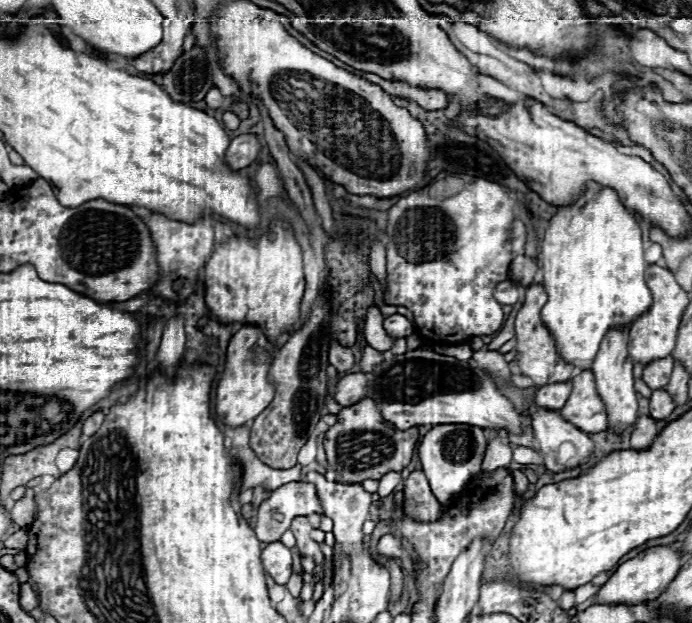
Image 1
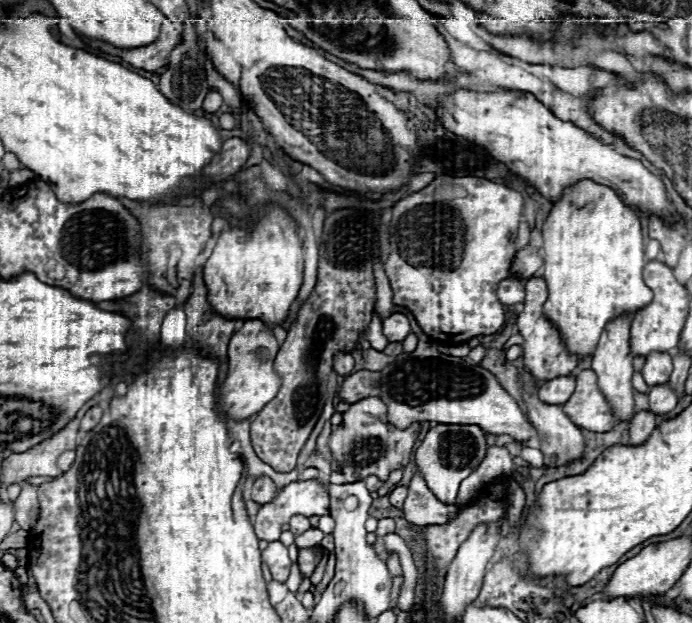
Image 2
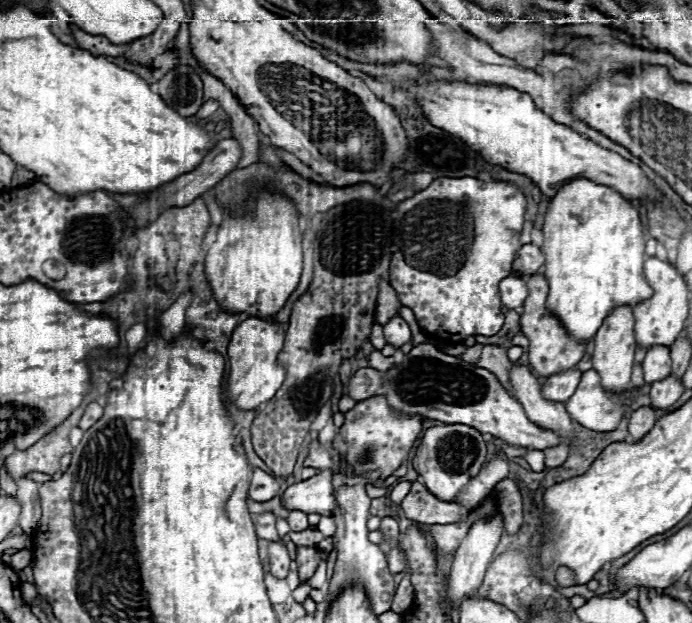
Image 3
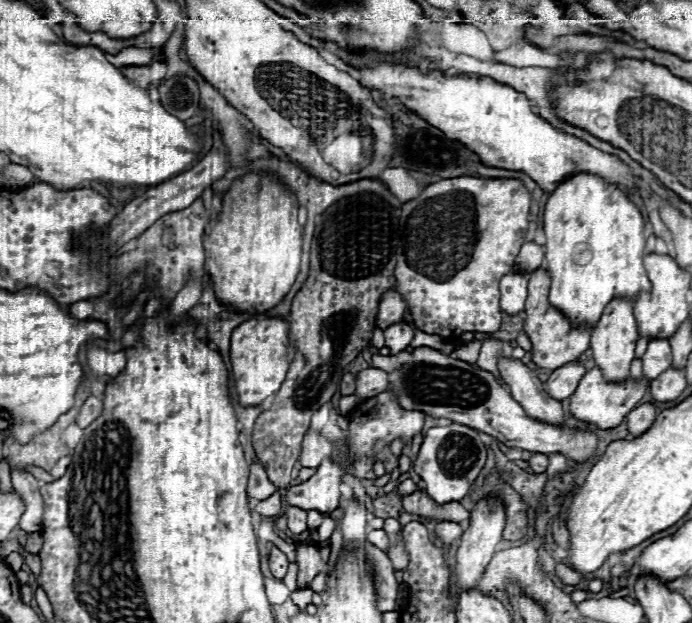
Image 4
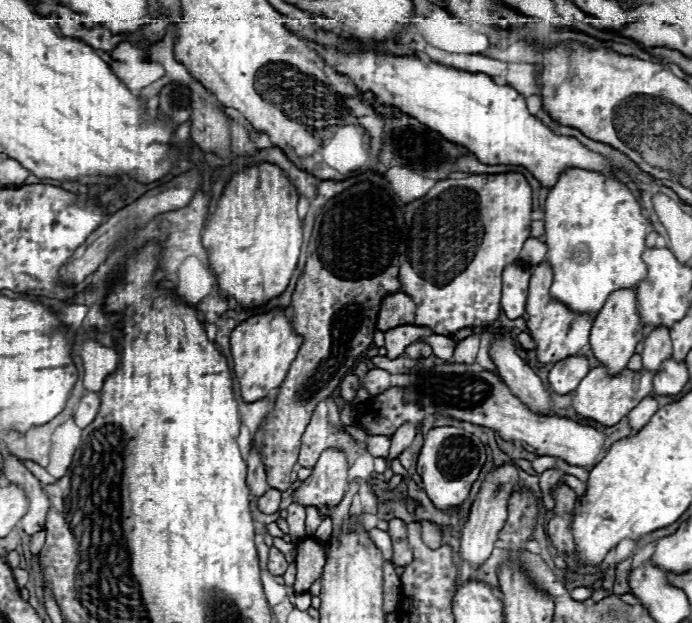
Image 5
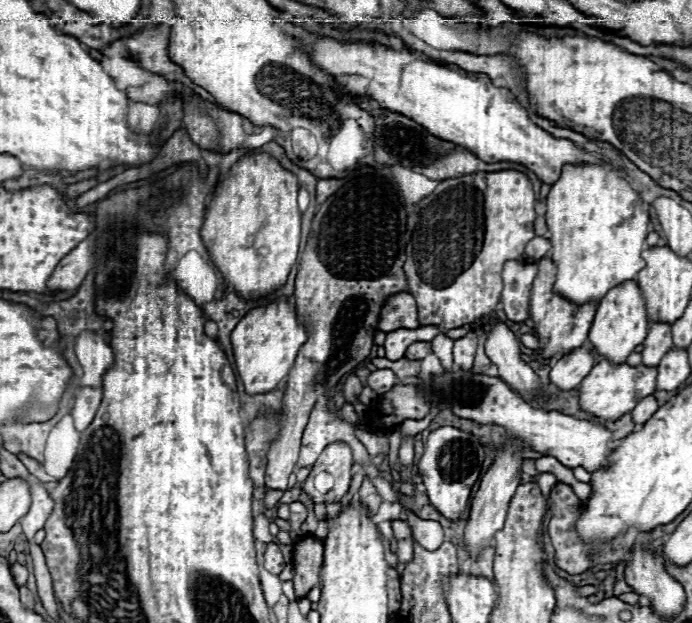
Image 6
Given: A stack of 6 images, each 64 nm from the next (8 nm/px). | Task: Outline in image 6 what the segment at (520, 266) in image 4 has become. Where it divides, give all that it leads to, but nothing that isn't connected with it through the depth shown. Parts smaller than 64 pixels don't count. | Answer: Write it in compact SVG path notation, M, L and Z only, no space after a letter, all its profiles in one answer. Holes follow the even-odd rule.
M534 236L534 238L526 244L526 250L524 250L524 254L522 254L522 260L526 260L528 264L538 262L538 260L542 260L542 258L548 254L548 250L550 250L550 242L548 242L546 238L542 238L542 236Z

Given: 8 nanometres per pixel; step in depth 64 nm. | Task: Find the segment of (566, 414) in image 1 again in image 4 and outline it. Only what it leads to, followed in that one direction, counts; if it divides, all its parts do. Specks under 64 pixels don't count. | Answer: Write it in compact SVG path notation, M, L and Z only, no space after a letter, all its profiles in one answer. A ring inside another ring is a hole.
M592 368L584 374L576 392L570 396L570 414L576 420L582 420L582 422L596 426L600 430L616 428L626 418L626 414L636 408L636 404L644 396L646 388L648 388L648 380L644 380L644 378L640 382L628 378L624 384L608 384L608 382L602 380L600 368Z

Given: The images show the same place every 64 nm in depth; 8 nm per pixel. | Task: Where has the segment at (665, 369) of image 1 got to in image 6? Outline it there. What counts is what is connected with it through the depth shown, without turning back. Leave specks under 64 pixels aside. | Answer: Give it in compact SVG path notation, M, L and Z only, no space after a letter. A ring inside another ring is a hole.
M656 322L650 326L648 336L644 340L642 350L642 364L644 366L658 366L658 362L672 350L672 336L670 336L670 324Z

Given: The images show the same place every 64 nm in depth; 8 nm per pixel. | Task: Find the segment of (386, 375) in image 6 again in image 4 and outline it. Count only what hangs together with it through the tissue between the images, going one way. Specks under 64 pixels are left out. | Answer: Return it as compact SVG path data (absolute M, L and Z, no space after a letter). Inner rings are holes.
M366 368L356 376L356 396L372 398L384 392L388 386L388 374L378 368Z

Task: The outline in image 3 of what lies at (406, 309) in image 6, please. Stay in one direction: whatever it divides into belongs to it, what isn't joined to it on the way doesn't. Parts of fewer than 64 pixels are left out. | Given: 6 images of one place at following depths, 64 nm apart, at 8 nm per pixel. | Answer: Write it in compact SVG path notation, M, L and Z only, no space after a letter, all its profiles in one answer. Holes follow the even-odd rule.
M380 278L378 304L376 304L376 322L386 324L392 316L398 316L398 310L400 310L400 302L396 298L396 292L392 290L392 286L384 278Z

